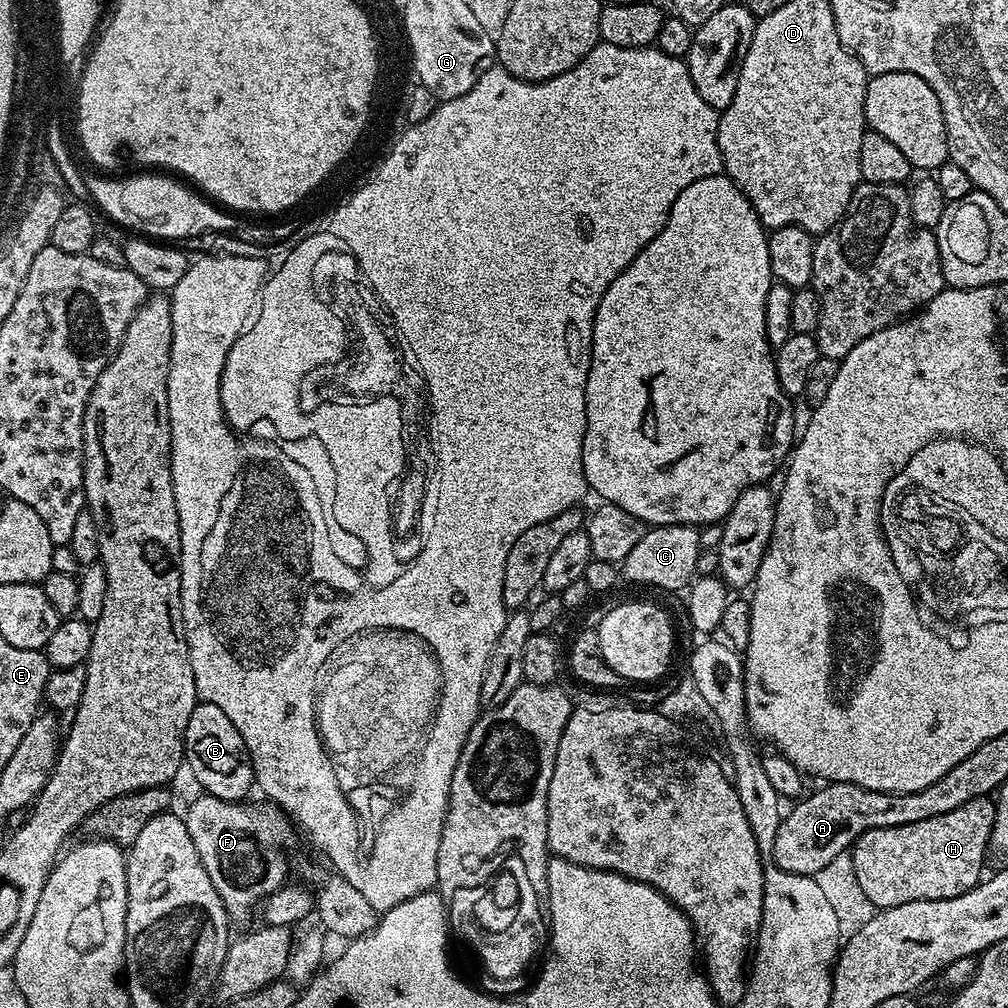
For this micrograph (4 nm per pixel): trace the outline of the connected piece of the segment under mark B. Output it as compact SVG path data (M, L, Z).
M197 703L196 708L190 714L190 722L186 722L186 734L184 735L184 759L186 768L192 771L192 776L201 784L203 791L209 796L217 796L223 800L231 800L240 802L245 799L244 796L248 791L254 788L254 773L252 765L244 751L244 743L242 742L242 734L238 734L238 730L234 730L234 722L230 722L226 718L226 714L222 714L222 710L218 710L218 706L213 704Z

